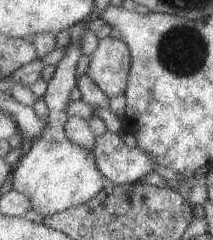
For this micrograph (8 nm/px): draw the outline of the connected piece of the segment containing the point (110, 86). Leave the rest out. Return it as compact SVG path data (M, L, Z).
M123 37L100 38L97 49L89 57L87 74L99 88L109 98L125 95L132 68L132 50Z

